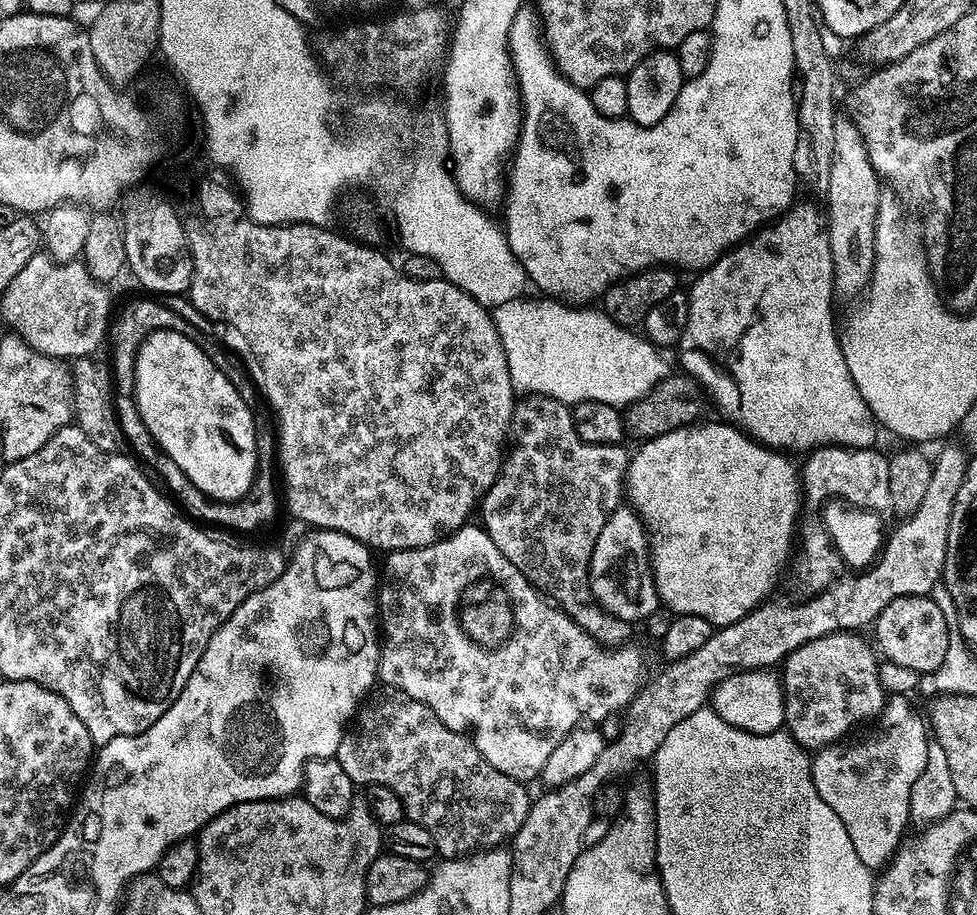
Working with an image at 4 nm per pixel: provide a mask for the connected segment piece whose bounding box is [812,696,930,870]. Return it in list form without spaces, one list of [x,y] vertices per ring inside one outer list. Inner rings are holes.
[[[888,696],[883,710],[871,725],[873,728],[861,740],[845,738],[827,744],[812,756],[812,777],[818,794],[822,794],[822,802],[842,818],[842,826],[846,826],[846,834],[850,834],[858,858],[873,870],[883,869],[905,839],[904,827],[910,824],[910,790],[914,790],[914,782],[918,782],[918,774],[922,774],[922,766],[926,766],[930,728],[925,717],[916,713],[912,702],[906,696]]]

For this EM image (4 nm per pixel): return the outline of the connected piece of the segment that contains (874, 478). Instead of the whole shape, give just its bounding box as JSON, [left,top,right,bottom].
[802,446,892,509]

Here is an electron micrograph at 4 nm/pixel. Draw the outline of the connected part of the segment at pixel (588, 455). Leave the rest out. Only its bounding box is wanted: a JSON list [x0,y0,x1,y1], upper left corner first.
[482,395,633,650]

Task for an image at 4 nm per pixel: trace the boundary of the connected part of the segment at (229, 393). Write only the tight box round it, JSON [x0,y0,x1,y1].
[132,329,257,502]

